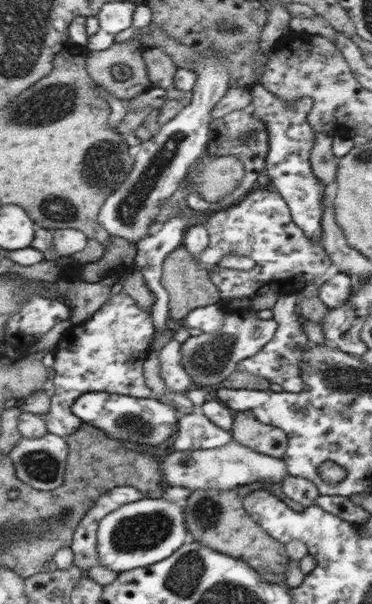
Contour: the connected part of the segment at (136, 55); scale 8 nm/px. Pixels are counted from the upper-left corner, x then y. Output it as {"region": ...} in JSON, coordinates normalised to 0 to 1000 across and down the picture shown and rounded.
{"region":[[[349,66],[339,71],[306,71],[293,81],[277,84],[234,84],[228,88],[237,124],[266,144],[285,147],[296,157],[306,154],[306,161],[317,161],[317,164],[336,169],[355,164],[355,161],[366,161],[371,154],[409,146],[384,86],[379,81],[366,81],[363,73],[360,66]]]}

